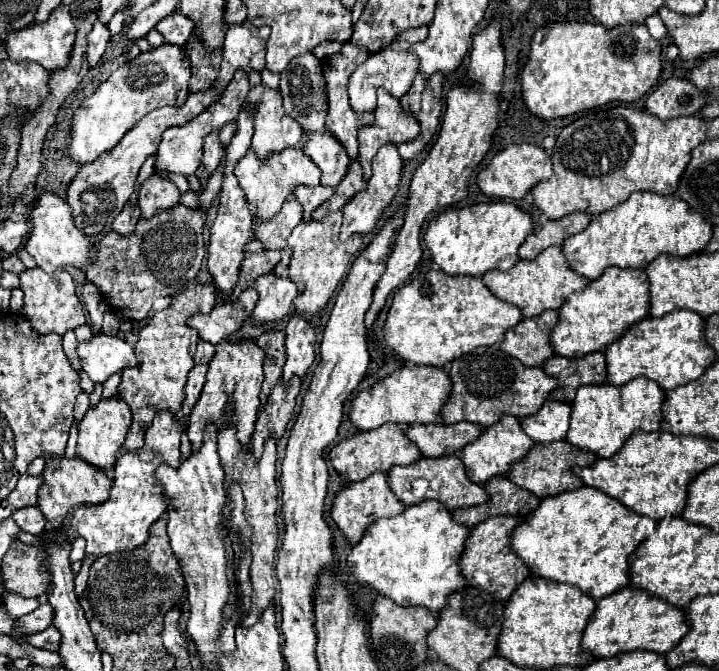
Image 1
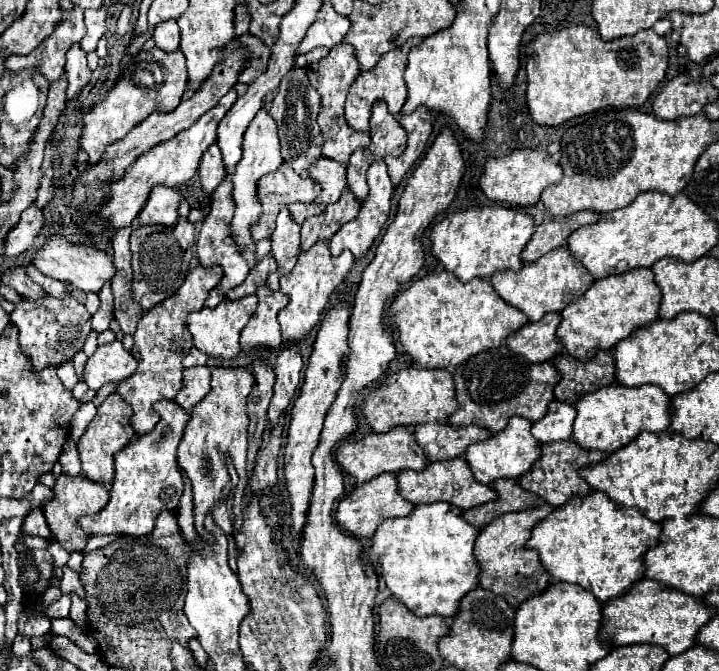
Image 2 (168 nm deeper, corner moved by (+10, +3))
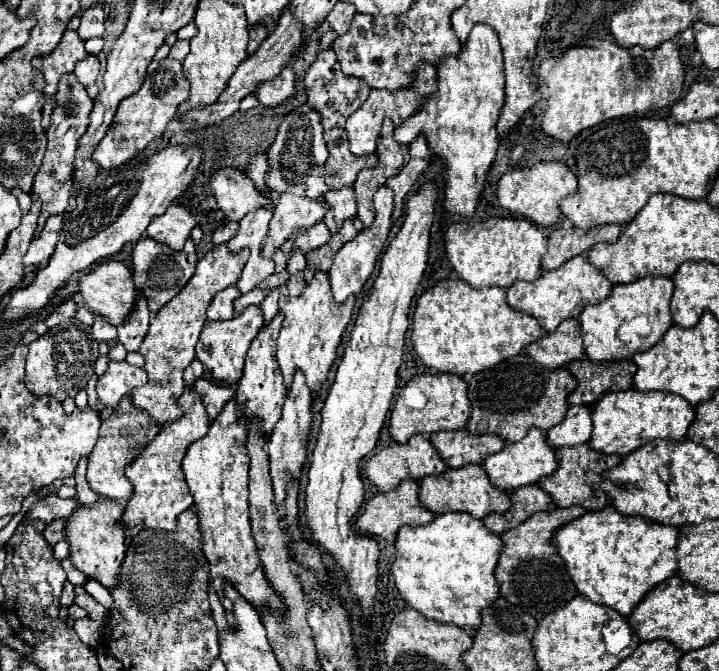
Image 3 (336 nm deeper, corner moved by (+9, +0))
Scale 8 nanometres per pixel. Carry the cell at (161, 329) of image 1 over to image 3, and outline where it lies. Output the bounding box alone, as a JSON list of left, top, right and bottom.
[131,244,249,426]

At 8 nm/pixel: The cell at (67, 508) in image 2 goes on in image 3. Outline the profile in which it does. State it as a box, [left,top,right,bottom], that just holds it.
[65,498,131,588]

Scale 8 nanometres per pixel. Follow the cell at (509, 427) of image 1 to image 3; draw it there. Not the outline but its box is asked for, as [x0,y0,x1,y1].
[483,428,557,490]

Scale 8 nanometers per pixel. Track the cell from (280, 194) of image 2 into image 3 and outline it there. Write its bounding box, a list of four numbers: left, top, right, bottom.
[261,192,327,258]

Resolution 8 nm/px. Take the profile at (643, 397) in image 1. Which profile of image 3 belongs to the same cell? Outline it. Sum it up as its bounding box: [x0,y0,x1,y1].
[587,388,693,456]

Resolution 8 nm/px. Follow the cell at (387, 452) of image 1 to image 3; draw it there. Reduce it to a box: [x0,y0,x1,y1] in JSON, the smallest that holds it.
[365,434,445,492]

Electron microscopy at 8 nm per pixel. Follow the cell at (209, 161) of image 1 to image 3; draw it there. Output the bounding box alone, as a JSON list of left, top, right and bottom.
[209,168,267,222]

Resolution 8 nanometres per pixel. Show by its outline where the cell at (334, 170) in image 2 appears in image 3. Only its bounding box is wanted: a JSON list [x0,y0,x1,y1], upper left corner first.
[323,188,357,234]

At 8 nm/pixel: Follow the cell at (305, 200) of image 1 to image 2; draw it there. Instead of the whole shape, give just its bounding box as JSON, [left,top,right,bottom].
[288,203,326,225]

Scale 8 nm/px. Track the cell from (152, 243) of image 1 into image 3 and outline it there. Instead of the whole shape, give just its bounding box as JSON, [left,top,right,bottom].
[133,236,197,314]

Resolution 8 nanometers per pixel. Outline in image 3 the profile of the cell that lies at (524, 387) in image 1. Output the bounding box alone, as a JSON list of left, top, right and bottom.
[467,354,577,442]

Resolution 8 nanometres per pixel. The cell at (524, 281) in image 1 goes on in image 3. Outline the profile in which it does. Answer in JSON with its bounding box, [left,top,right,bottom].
[505,256,613,332]

